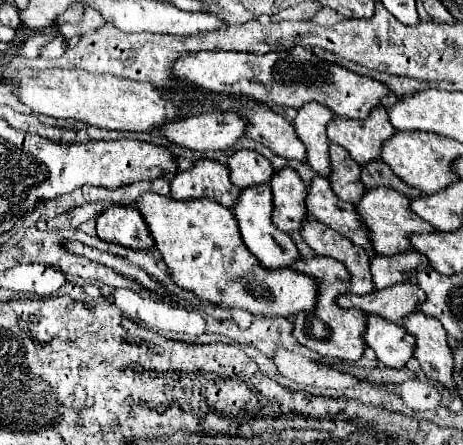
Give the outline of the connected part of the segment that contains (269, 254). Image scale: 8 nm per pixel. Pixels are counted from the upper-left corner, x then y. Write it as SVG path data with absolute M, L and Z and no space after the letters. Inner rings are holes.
M253 185L253 187L241 189L231 211L237 219L237 227L239 227L243 243L259 259L261 265L271 267L271 269L289 267L291 261L299 259L299 251L293 239L287 233L275 229L275 225L271 225L271 187L269 185Z

